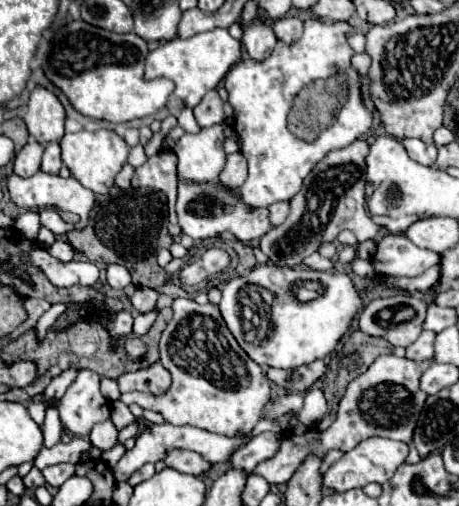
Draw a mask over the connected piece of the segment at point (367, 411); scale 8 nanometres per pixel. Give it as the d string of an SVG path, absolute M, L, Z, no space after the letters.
M395 355L377 357L363 375L355 377L349 383L345 397L339 403L337 419L327 431L309 429L305 435L285 433L277 455L259 463L253 469L253 473L267 479L271 485L279 485L291 479L291 475L297 471L297 467L309 453L317 453L323 457L333 447L341 451L351 451L353 447L357 447L357 443L369 437L387 437L387 439L397 439L397 441L411 445L419 413L427 399L427 393L421 391L419 387L419 379L431 363L433 361L399 359Z

